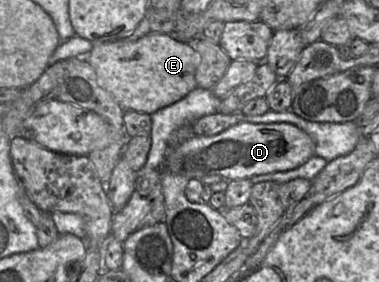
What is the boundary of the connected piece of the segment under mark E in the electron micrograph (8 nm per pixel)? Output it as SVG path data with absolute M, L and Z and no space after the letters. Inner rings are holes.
M152 33L135 41L112 40L93 43L86 60L96 72L98 82L124 109L139 113L153 114L161 108L174 104L197 87L195 72L199 65L199 55L194 42L183 42L173 34Z

